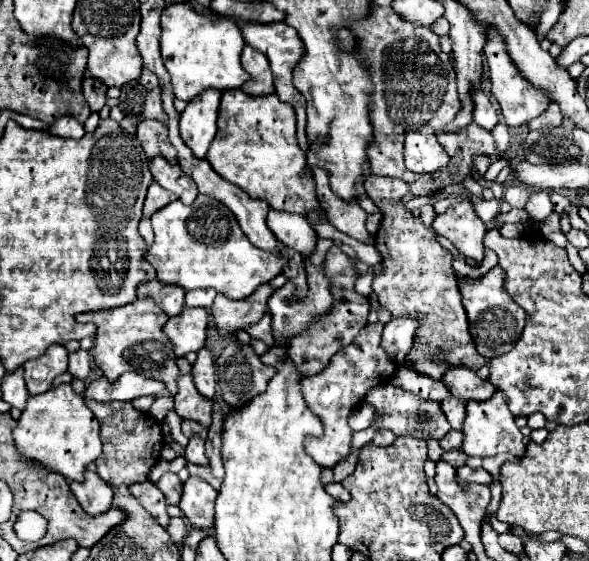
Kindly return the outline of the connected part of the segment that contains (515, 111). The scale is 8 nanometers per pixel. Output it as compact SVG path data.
M494 28L488 30L488 36L486 36L486 46L484 46L484 54L486 54L486 62L490 66L490 82L492 82L492 94L494 98L498 100L500 104L500 110L502 110L502 122L506 126L512 126L512 128L518 128L518 126L524 126L528 124L532 118L540 116L550 100L546 98L546 94L538 88L534 88L526 78L522 78L522 74L516 70L514 62L510 60L506 48L504 48L504 42L500 42L500 34L496 34Z

